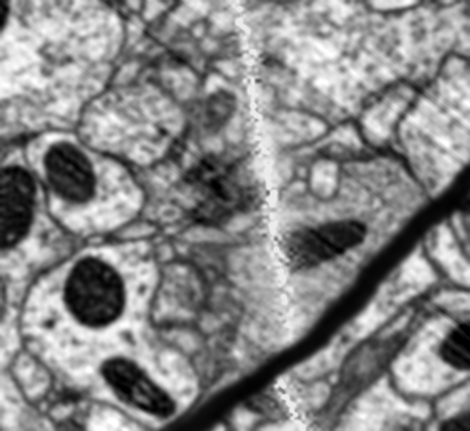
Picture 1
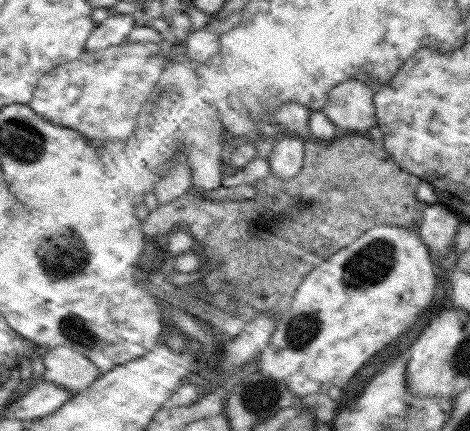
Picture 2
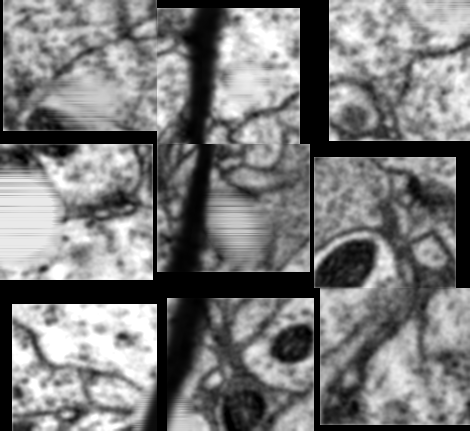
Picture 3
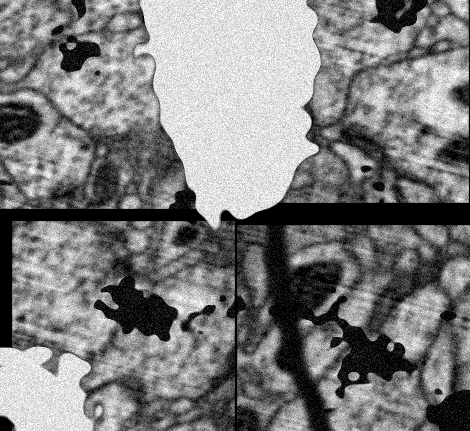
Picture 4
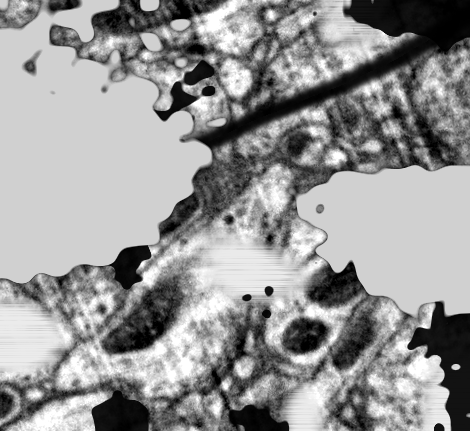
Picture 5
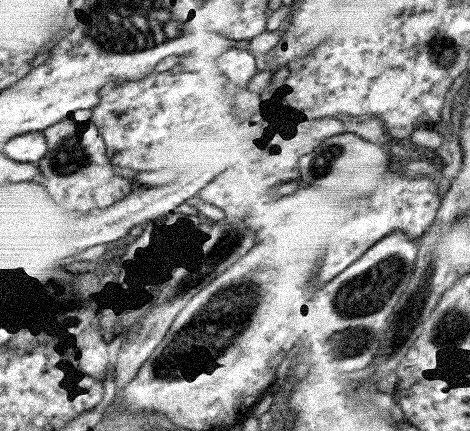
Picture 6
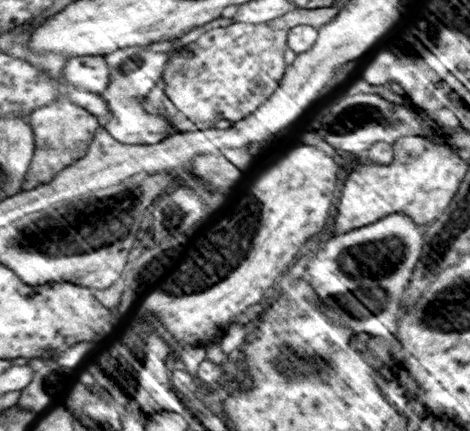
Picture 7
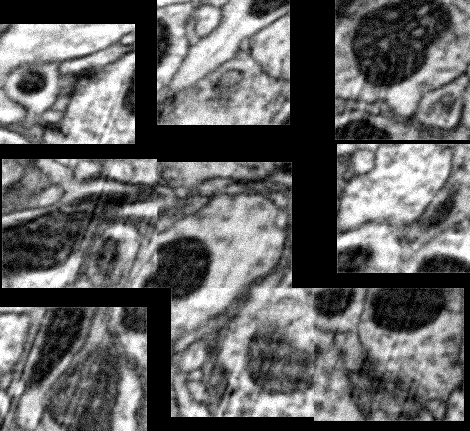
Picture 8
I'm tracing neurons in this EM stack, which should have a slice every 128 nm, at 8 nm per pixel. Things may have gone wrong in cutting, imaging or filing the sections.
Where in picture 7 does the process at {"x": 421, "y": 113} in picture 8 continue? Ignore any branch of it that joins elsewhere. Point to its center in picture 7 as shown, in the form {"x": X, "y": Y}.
{"x": 468, "y": 102}

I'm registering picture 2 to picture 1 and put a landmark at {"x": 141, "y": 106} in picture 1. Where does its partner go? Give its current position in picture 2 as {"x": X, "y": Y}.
{"x": 99, "y": 81}

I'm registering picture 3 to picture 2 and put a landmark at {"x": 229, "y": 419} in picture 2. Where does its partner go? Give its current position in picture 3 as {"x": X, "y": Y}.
{"x": 219, "y": 425}

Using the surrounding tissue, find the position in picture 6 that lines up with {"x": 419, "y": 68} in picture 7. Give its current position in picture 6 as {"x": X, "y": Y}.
{"x": 390, "y": 96}

